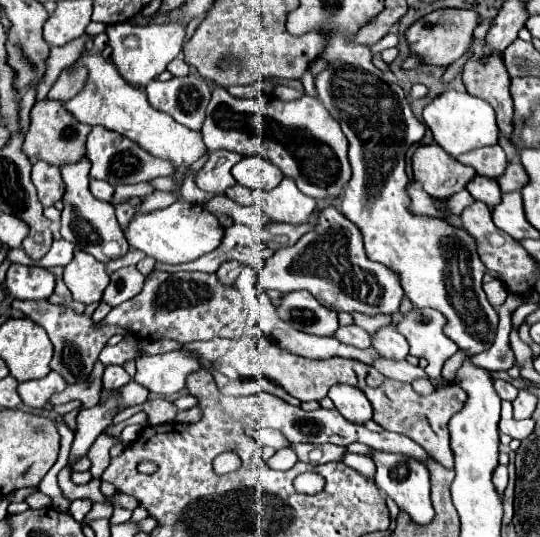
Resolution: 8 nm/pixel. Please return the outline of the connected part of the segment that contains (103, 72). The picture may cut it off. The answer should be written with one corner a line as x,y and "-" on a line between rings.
84,53
78,63
86,65
90,75
88,75
88,83
86,87
70,101
64,103
64,107
82,123
88,125
102,125
110,131
116,131
132,141
136,141
142,149
146,149
148,153
152,153
154,157
160,159
170,159
176,165
176,173
174,179
182,181
186,177
186,169
200,159
202,155
208,153
204,141
202,141
202,133
200,131
192,131
186,125
180,125
174,121
174,117
168,117
168,113
156,111
152,105
148,105
146,93
140,89
130,87
118,73
116,67
112,63
108,63
104,57
94,55
94,53

